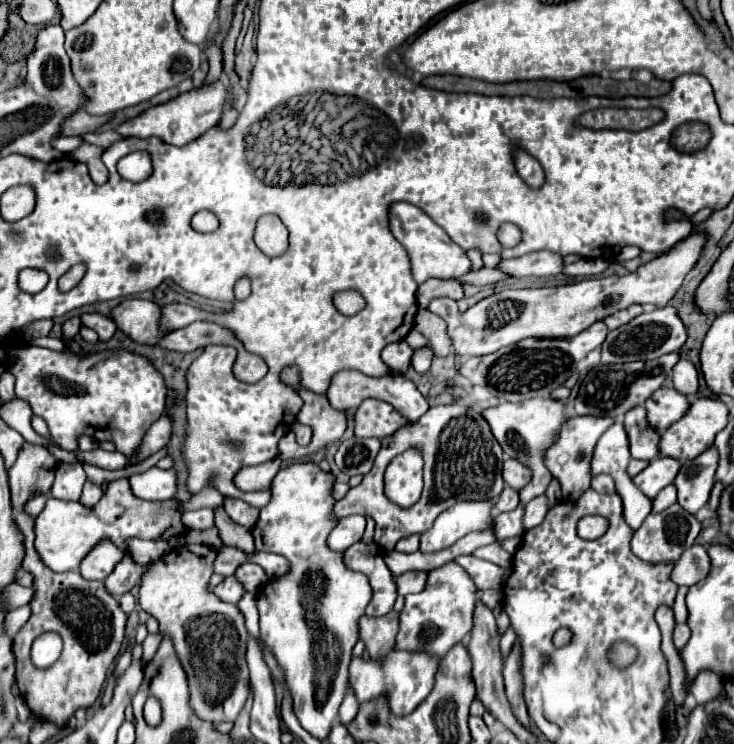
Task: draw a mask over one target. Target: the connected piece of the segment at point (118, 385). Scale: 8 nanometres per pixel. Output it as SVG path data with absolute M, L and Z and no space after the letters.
M18 336L4 342L4 350L14 366L8 370L16 376L16 398L26 400L32 412L48 424L48 430L60 448L76 450L80 436L90 436L96 442L114 442L116 450L126 458L136 454L142 438L152 422L162 416L166 396L164 376L152 366L146 356L128 350L104 350L92 354L74 354L64 346L62 352L36 348Z

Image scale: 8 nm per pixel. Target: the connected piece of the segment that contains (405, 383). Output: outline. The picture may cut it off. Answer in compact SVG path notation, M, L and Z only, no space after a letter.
M346 368L346 370L340 370L332 376L332 382L330 382L326 396L332 402L332 406L336 406L338 410L350 410L350 412L356 410L356 406L360 406L360 402L366 398L384 400L384 402L392 404L408 422L418 422L418 418L428 410L428 402L424 400L424 396L416 390L414 384L410 384L410 380L400 374L374 378Z

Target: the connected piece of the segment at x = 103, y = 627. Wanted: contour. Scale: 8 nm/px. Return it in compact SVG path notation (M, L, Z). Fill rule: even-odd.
M20 510L16 514L16 524L24 534L26 546L26 558L22 562L22 568L34 574L36 588L36 594L30 602L32 616L14 636L12 650L16 656L16 682L34 716L46 722L64 724L78 708L90 708L98 700L108 676L108 668L114 664L116 658L118 660L114 675L117 681L130 665L132 646L128 646L118 657L124 642L128 616L120 610L118 600L114 600L112 594L108 594L104 582L90 582L82 578L78 572L52 572L40 560L34 548L34 516ZM44 632L60 634L64 640L64 650L62 658L58 658L50 668L40 670L32 664L30 646Z

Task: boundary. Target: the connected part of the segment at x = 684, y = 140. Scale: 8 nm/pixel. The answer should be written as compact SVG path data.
M687 122L674 130L672 146L680 152L696 152L710 142L712 134L699 122Z

